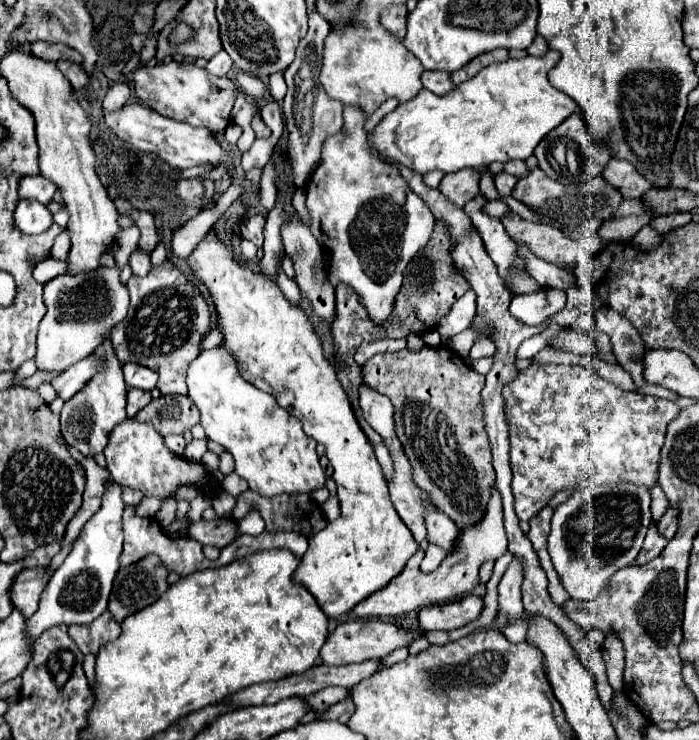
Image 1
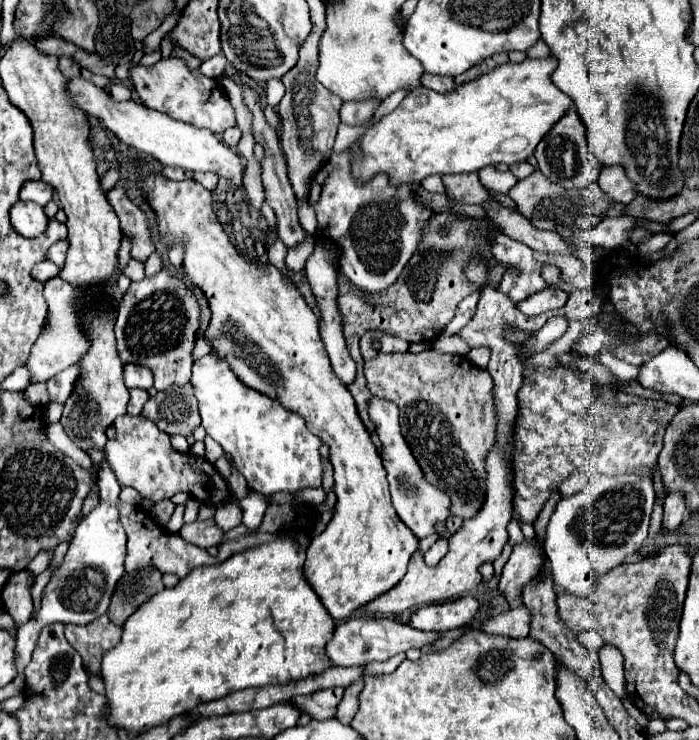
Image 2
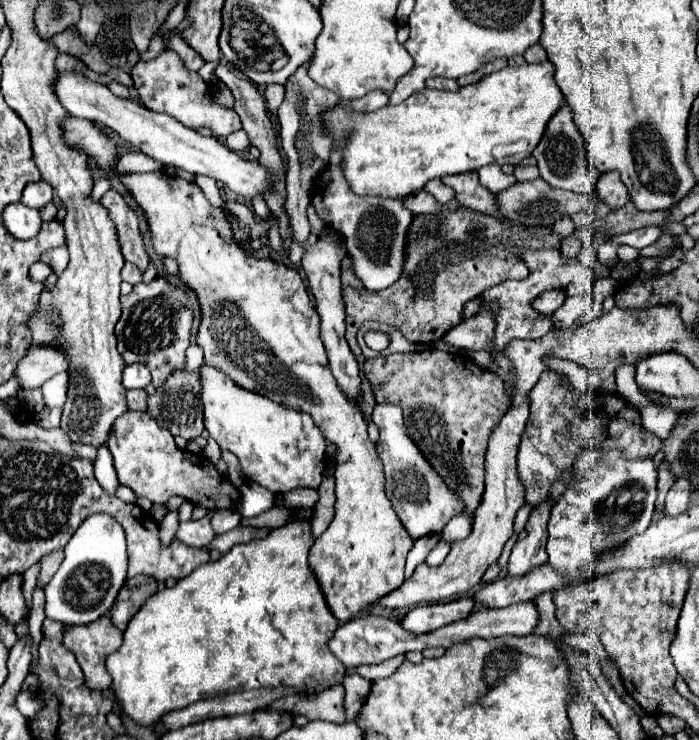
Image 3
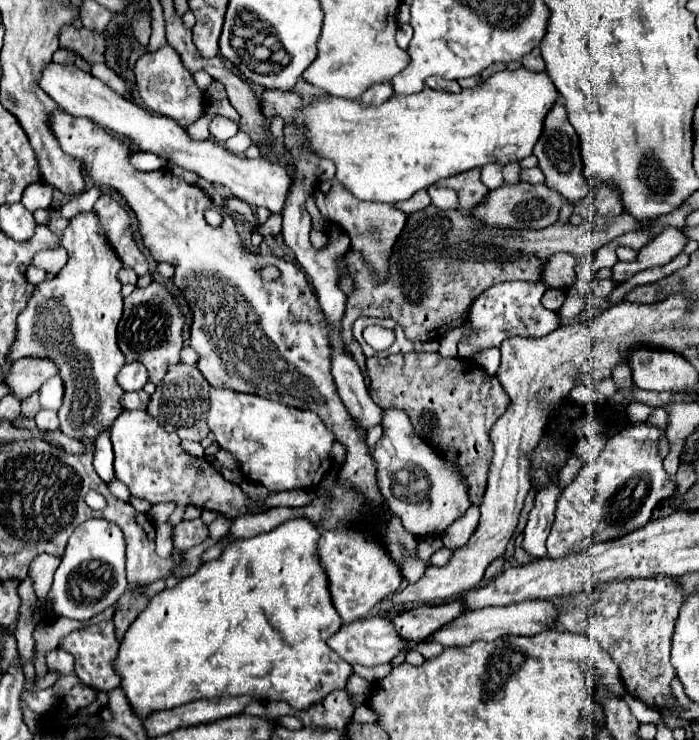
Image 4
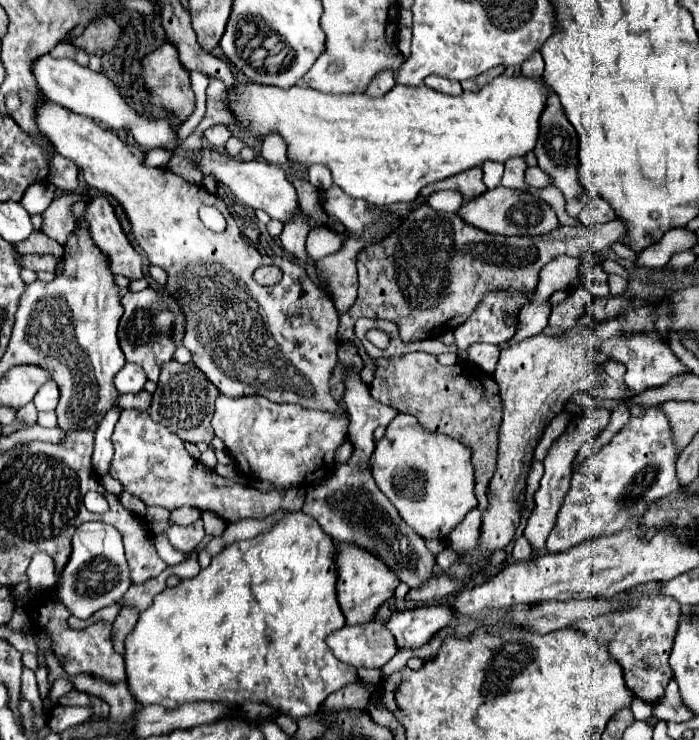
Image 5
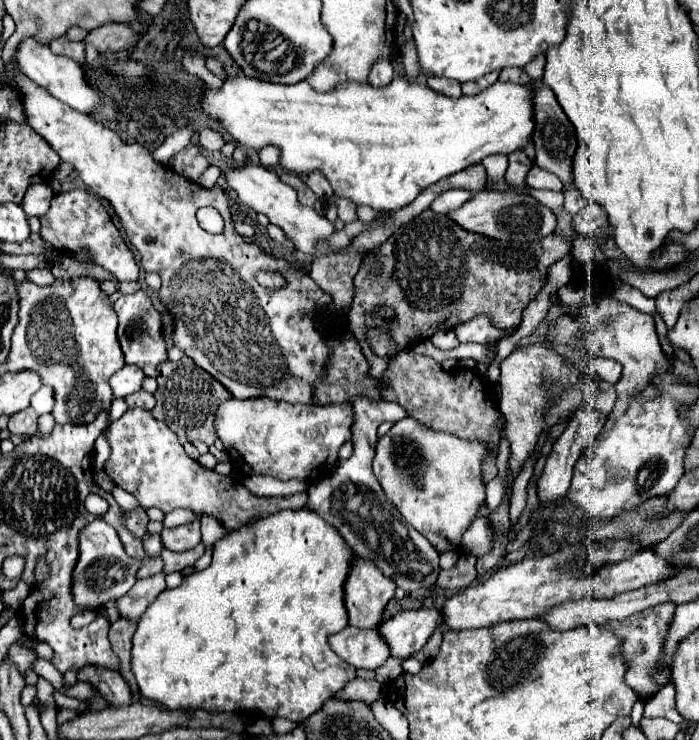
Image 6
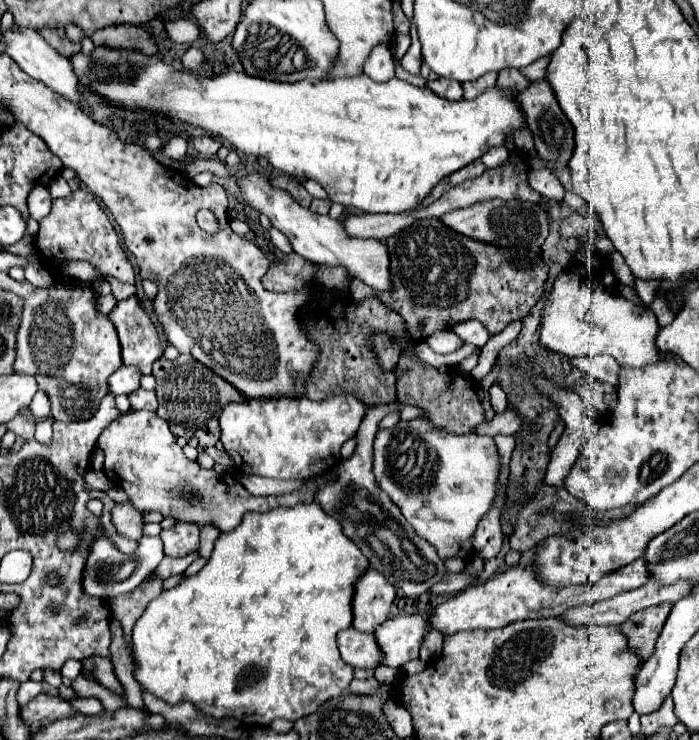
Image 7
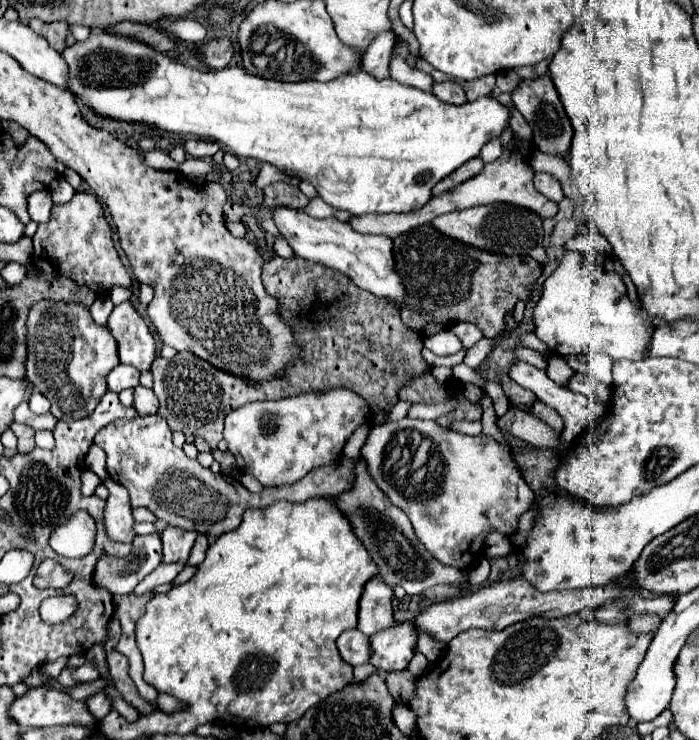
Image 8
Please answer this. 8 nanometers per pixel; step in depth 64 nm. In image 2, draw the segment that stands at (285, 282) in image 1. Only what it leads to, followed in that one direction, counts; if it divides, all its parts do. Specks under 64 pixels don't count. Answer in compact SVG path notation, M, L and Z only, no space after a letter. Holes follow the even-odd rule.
M276 238L272 244L268 245L267 251L270 263L279 269L280 274L282 274L284 278L288 278L288 271L285 268L285 257L288 248L279 238Z

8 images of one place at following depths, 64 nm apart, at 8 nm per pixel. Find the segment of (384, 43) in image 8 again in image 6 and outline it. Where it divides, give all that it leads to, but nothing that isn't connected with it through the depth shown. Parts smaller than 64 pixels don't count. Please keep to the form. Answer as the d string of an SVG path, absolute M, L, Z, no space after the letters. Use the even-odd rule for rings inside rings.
M380 60L374 64L374 68L368 76L368 82L374 88L384 88L392 82L392 78L394 78L394 66L388 60Z

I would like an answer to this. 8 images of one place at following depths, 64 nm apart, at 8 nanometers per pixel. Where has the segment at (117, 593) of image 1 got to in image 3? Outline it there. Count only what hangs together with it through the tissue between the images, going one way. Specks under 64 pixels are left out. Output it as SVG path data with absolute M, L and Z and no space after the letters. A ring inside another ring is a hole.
M134 576L128 578L122 586L122 590L116 596L116 602L110 610L110 618L114 622L116 628L124 630L128 620L140 610L140 606L144 604L146 598L150 598L154 592L160 590L158 580L154 580L152 576Z

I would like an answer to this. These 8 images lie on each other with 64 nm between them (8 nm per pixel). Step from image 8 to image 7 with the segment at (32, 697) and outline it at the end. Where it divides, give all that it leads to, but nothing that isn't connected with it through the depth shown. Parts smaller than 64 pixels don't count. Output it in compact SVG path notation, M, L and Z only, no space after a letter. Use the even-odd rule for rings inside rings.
M38 694L26 708L22 708L22 716L28 722L46 722L46 720L60 720L74 716L70 704L62 698L52 698L50 694Z

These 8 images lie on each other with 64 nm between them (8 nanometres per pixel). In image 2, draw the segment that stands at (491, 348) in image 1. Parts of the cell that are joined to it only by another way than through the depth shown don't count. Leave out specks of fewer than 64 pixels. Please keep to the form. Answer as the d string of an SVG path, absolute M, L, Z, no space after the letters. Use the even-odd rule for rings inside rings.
M486 347L472 348L467 358L479 368L486 368L490 360L490 350Z

